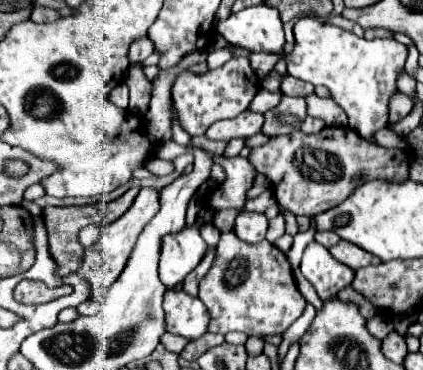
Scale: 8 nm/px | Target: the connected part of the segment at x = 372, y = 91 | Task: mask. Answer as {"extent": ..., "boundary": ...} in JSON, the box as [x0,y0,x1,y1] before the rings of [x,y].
{"extent":[285,19,407,143],"boundary":[[[297,19],[295,27],[293,27],[293,35],[295,35],[293,51],[285,55],[287,75],[307,81],[315,87],[325,85],[331,91],[335,103],[347,113],[349,127],[353,131],[357,131],[363,139],[375,143],[375,131],[383,129],[387,123],[387,115],[389,115],[387,103],[389,103],[389,97],[397,91],[397,73],[405,65],[407,47],[397,43],[395,39],[373,39],[373,41],[359,39],[341,27],[321,23],[319,19]]]}

